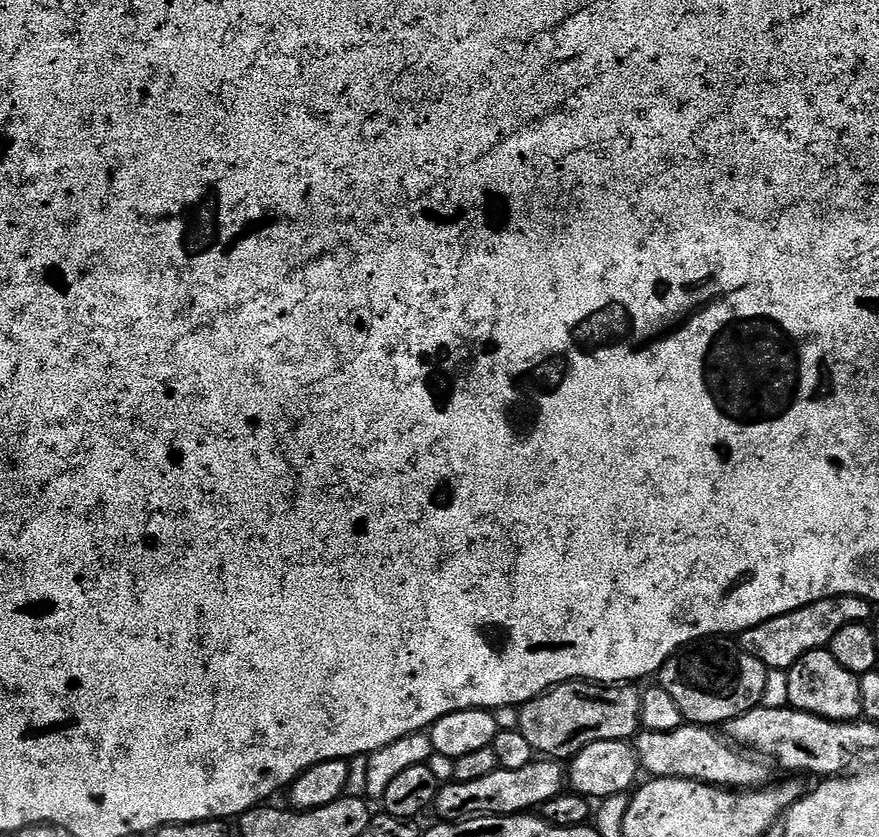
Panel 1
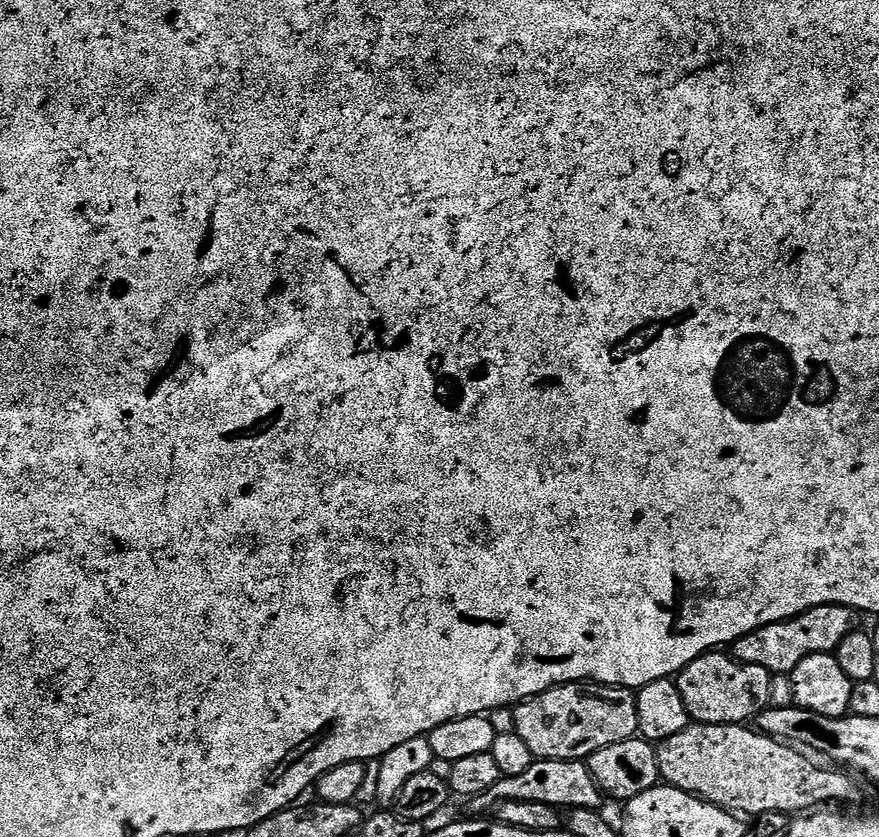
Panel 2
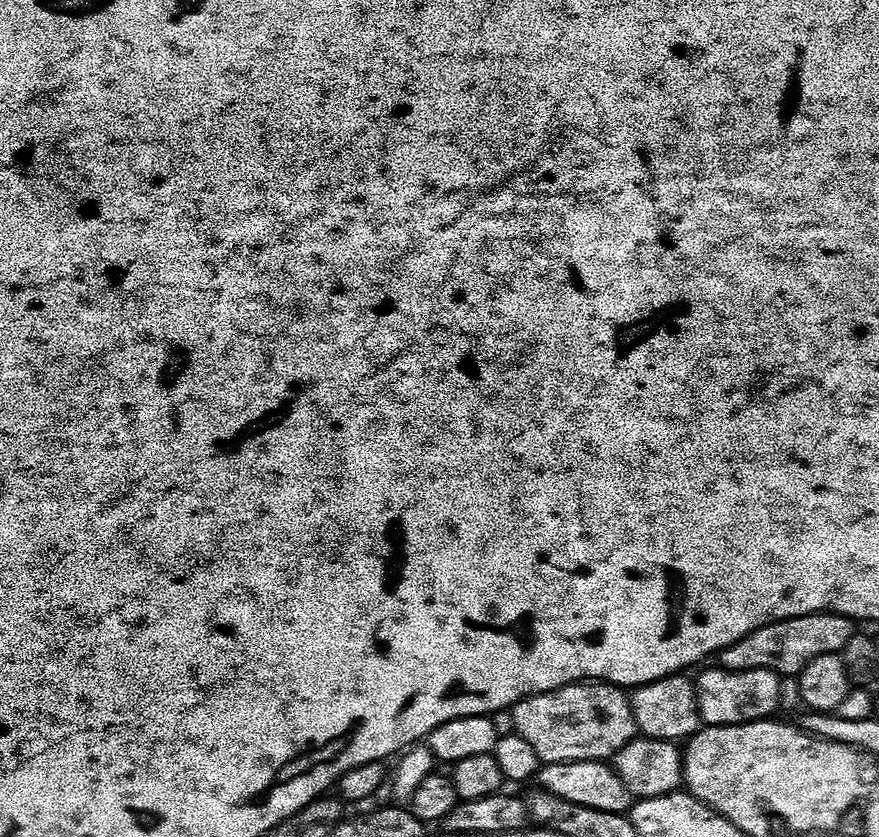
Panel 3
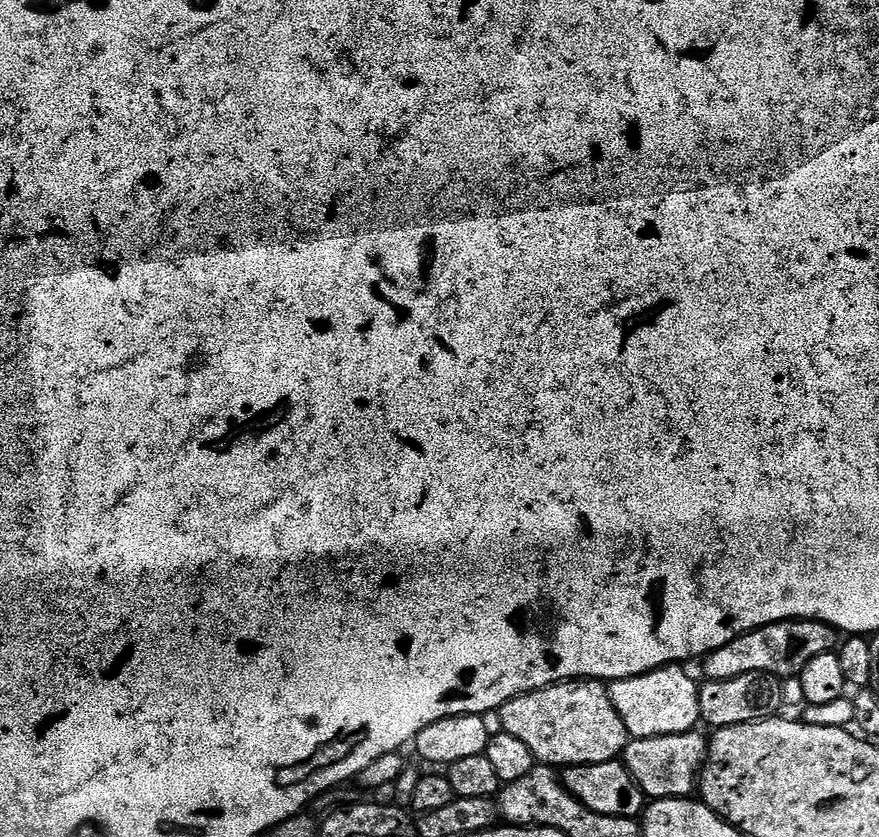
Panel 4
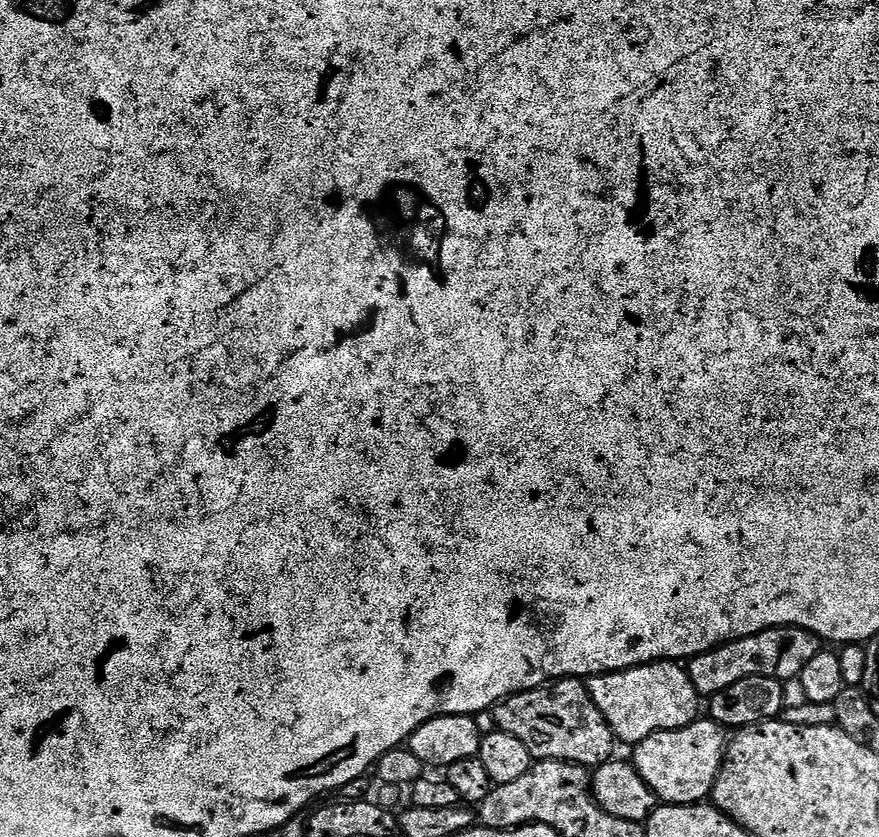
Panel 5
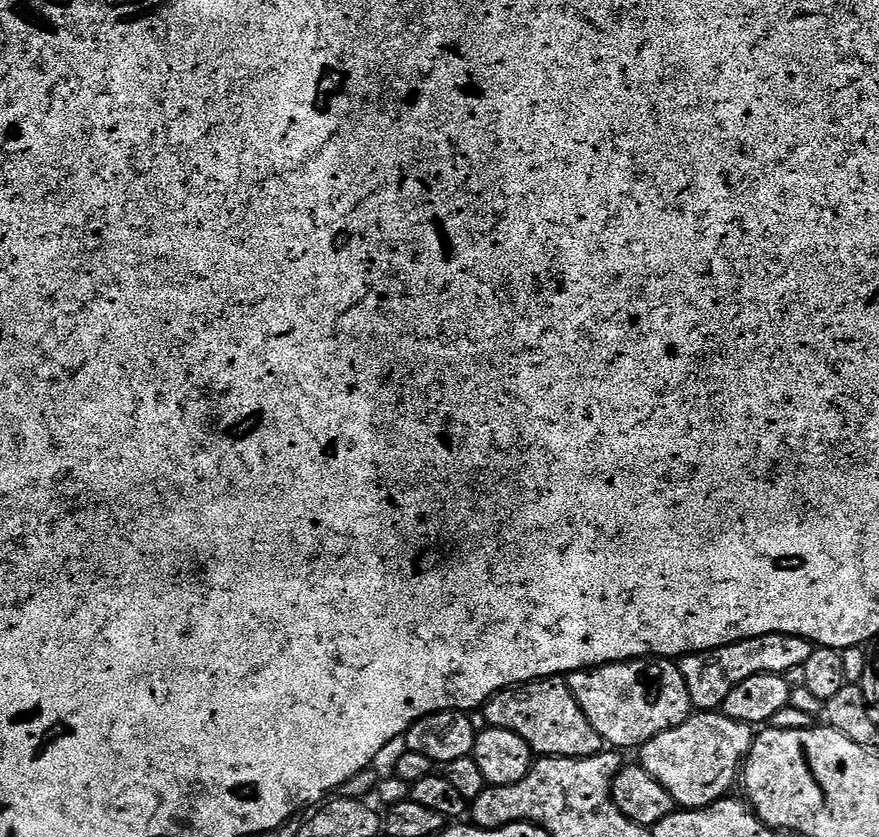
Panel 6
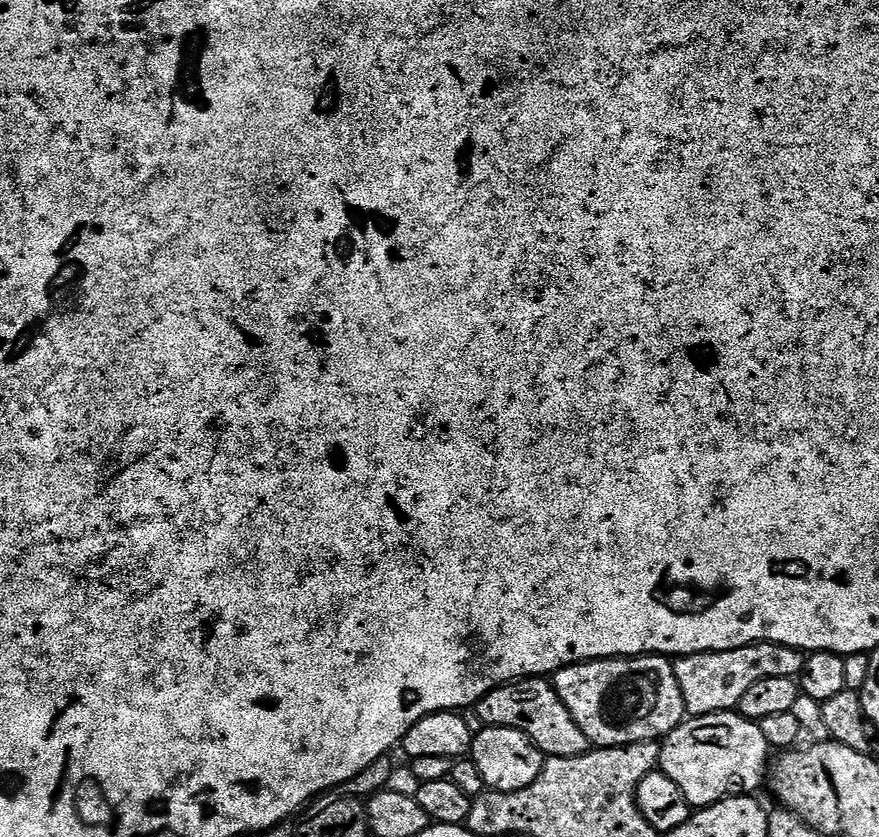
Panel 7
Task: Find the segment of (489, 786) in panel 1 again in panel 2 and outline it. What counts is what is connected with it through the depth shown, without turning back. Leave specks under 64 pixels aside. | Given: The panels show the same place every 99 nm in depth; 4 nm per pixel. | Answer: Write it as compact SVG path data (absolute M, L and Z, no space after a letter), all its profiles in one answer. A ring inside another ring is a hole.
M533 759L530 770L526 774L506 776L498 781L490 790L471 801L473 813L484 814L487 808L495 809L497 806L517 800L518 802L542 802L552 808L561 810L575 810L578 808L601 807L602 793L592 777L592 769L587 763L578 760L541 760Z

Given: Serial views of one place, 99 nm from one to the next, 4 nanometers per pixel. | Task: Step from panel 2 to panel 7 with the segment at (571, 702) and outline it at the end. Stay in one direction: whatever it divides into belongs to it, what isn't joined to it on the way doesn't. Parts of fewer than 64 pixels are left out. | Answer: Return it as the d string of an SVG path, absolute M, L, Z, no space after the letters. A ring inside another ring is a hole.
M525 678L513 680L510 684L500 684L474 705L475 712L481 725L489 728L513 728L526 734L526 738L533 740L548 758L580 756L590 748L586 734L578 730L578 722L574 722L570 710L566 710L562 698L558 698L556 689L548 678Z

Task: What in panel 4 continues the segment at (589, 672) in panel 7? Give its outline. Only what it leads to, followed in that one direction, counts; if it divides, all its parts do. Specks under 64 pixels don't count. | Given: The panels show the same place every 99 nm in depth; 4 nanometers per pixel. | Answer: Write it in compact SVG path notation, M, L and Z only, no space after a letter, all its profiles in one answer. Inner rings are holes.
M680 666L659 668L634 678L614 680L607 685L608 697L631 739L682 734L693 731L701 723L700 689L697 681L692 681L682 669Z

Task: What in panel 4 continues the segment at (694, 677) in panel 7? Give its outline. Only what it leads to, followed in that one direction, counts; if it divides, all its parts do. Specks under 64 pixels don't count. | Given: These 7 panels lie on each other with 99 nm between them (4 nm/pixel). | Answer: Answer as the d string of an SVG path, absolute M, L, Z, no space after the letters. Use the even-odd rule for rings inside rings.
M783 620L777 624L767 624L755 628L753 632L742 634L726 646L709 652L703 657L705 681L729 680L742 674L765 672L768 676L785 678L784 676L799 677L805 668L818 654L836 652L838 648L838 633L829 624L817 620Z

